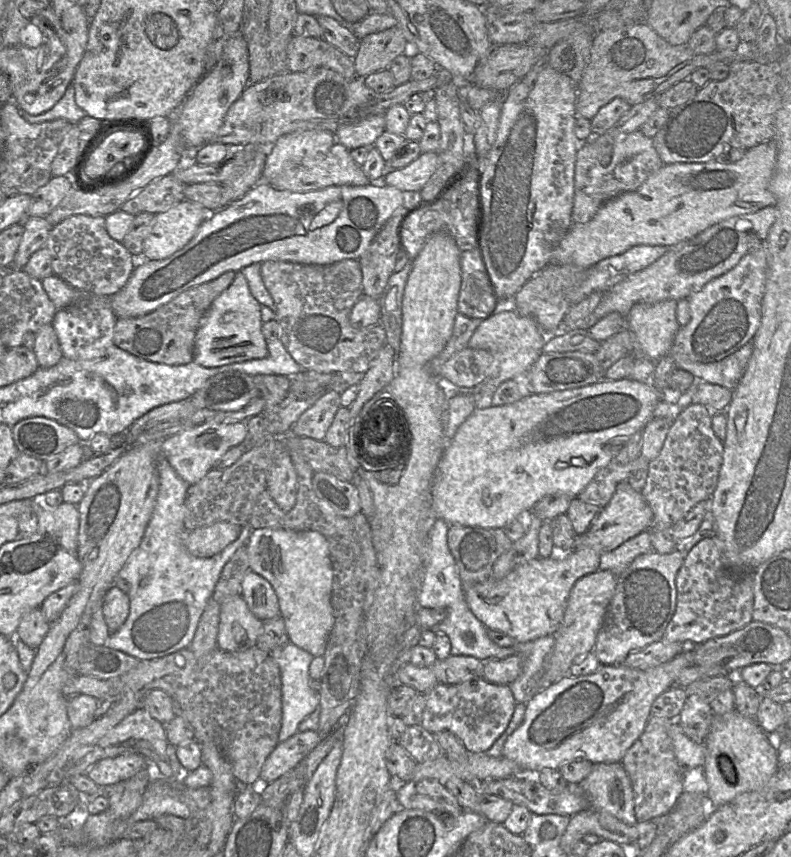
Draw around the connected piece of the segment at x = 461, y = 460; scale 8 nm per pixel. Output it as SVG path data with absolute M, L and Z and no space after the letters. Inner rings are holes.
M630 378L622 380L603 379L595 384L581 388L555 391L551 393L533 393L530 396L503 406L490 406L483 409L475 409L474 412L462 423L452 439L447 441L446 448L437 465L434 479L431 486L432 505L436 516L447 521L450 525L458 524L463 526L473 526L481 528L504 528L510 522L518 518L524 510L532 509L540 500L550 494L564 493L572 498L576 498L593 480L597 473L605 468L615 457L616 445L619 440L626 439L635 432L642 430L646 424L653 419L653 412L660 401L676 400L684 408L688 404L703 404L713 412L725 412L732 397L733 390L716 384L710 384L704 381L697 381L686 391L675 391L668 387L660 390L652 383L639 382Z

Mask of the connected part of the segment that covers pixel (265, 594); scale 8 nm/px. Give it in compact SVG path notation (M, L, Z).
M252 570L246 572L241 595L250 611L260 620L280 616L278 597L271 583Z

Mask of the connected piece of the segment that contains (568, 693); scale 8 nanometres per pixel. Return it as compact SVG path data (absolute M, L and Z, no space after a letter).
M684 651L683 653L679 654L677 657L666 663L644 670L612 664L603 665L600 669L589 675L572 676L571 674L568 674L548 688L543 689L542 691L537 693L526 703L524 718L521 724L516 728L516 730L514 730L513 733L507 738L502 748L501 755L502 757L517 763L523 771L529 774L529 776L535 777L539 772L543 770L559 769L563 764L578 759L587 759L592 762L592 764L621 762L626 751L644 732L651 714L651 707L653 702L661 693L674 686L675 677L682 669L691 666L695 666L693 665L693 654L691 654L689 651Z

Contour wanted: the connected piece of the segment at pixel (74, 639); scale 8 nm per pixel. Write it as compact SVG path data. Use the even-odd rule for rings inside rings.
M87 628L71 633L66 641L65 655L68 669L101 680L118 678L139 664L139 659L122 651L91 643Z

